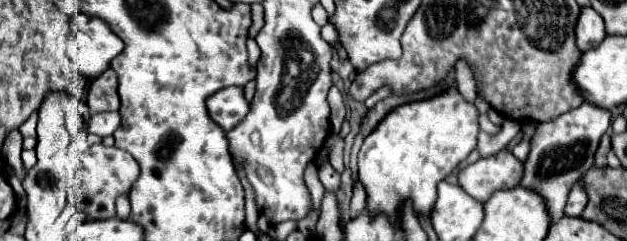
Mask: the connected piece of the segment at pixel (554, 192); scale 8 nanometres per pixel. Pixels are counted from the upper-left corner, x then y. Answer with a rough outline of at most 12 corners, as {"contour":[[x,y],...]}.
{"contour":[[590,103],[536,125],[520,185],[552,223],[594,165],[608,111]]}

